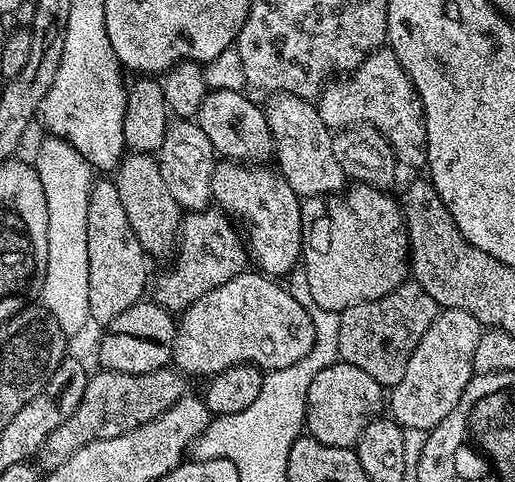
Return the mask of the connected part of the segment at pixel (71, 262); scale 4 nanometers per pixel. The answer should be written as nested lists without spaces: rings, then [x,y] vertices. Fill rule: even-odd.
[[[48,135],[39,144],[37,171],[41,190],[45,190],[45,206],[49,210],[49,254],[47,273],[43,279],[42,307],[61,326],[63,335],[74,338],[91,320],[89,310],[89,196],[93,183],[91,163],[67,140]]]

